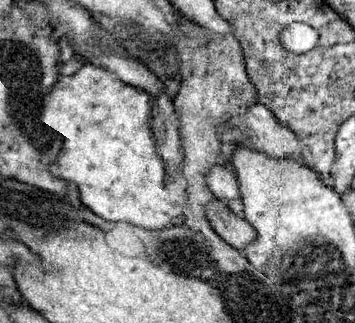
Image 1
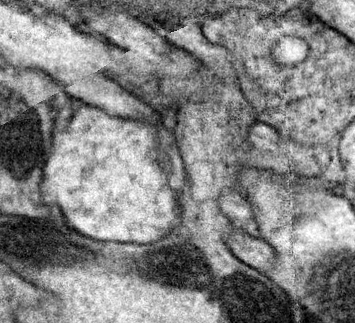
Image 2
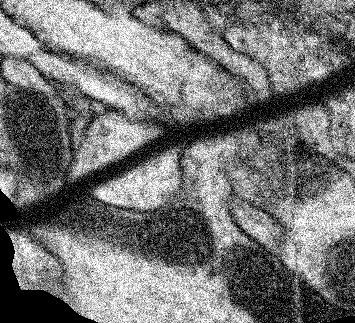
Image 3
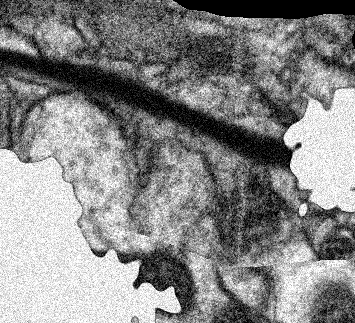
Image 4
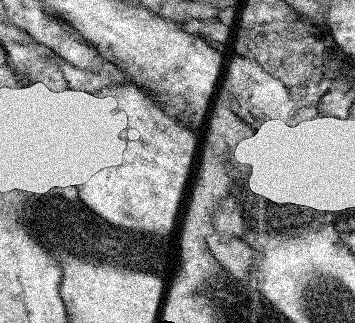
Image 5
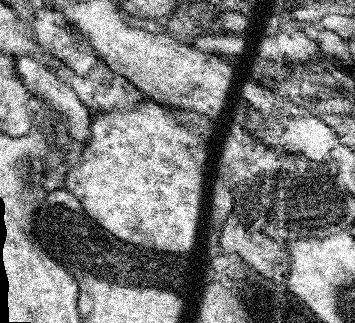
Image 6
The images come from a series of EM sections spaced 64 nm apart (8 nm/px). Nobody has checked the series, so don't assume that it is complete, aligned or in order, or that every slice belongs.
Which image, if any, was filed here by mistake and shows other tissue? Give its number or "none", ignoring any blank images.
none

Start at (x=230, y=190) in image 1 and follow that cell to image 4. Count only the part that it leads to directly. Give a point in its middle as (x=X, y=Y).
(x=202, y=238)

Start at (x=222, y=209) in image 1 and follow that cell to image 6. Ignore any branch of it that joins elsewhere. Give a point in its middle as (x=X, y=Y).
(x=269, y=259)

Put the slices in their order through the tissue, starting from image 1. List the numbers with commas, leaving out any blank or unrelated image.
1, 2, 3, 4, 5, 6

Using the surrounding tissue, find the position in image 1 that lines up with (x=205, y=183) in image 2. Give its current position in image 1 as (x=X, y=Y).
(x=198, y=158)

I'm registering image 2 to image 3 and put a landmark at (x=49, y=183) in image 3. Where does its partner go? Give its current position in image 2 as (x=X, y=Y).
(x=27, y=171)

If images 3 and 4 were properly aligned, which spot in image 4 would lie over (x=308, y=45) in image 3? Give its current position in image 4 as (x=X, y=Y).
(x=239, y=95)

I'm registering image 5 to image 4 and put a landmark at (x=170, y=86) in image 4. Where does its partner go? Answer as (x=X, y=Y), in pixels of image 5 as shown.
(x=224, y=0)

